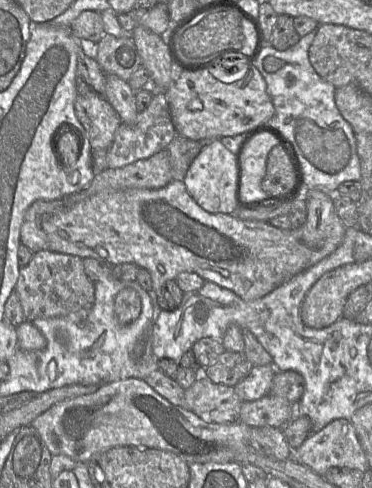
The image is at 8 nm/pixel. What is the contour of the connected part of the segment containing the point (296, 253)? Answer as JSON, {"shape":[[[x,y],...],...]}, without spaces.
{"shape":[[[172,180],[159,189],[102,192],[83,199],[46,222],[47,249],[82,259],[90,257],[106,261],[114,266],[133,263],[149,271],[154,295],[167,281],[176,280],[182,272],[191,272],[200,275],[206,282],[233,291],[244,301],[253,301],[329,256],[343,241],[346,227],[336,213],[334,194],[306,189],[303,197],[307,207],[306,222],[298,228],[287,230],[266,221],[243,220],[235,214],[210,213],[188,193],[184,181]]]}

